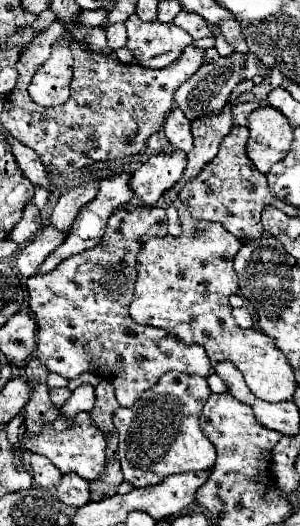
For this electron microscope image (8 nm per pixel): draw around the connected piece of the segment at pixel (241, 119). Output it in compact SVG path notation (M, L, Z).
M261 101L261 103L235 103L231 107L231 117L233 117L233 125L239 125L239 127L245 127L247 125L247 115L251 111L255 111L257 107L263 107L267 105L267 101Z

